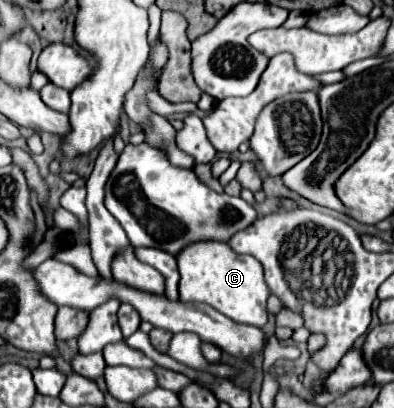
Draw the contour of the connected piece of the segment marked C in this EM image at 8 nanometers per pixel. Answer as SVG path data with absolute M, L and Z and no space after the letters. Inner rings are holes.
M200 242L184 248L176 260L180 270L180 302L208 304L240 324L252 324L258 328L268 324L266 300L270 290L264 282L262 264L254 256L236 254L222 242Z

